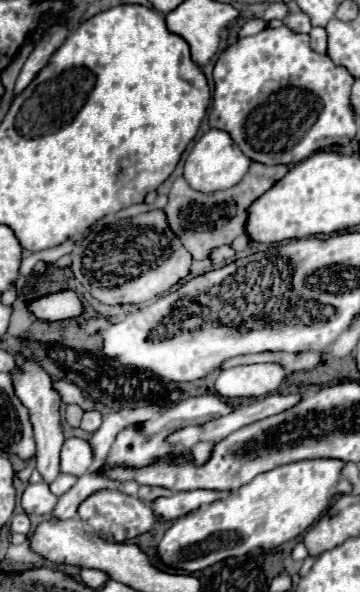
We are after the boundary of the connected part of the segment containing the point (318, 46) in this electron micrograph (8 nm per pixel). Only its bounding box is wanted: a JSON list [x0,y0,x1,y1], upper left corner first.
[310,28,326,54]

